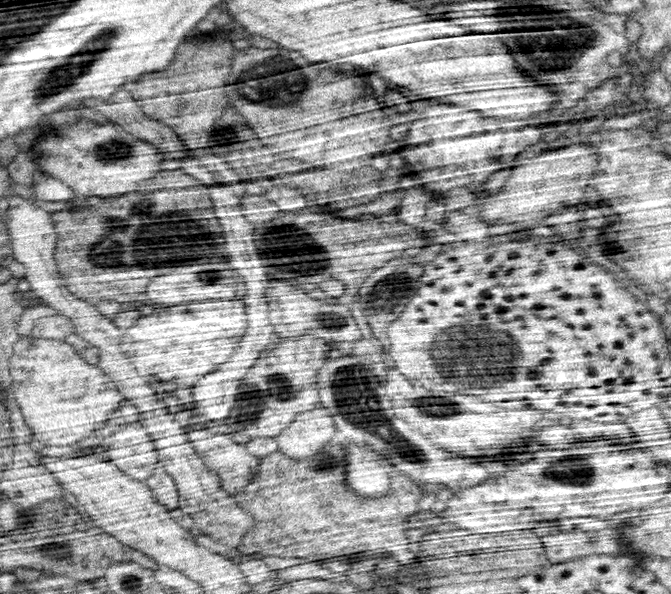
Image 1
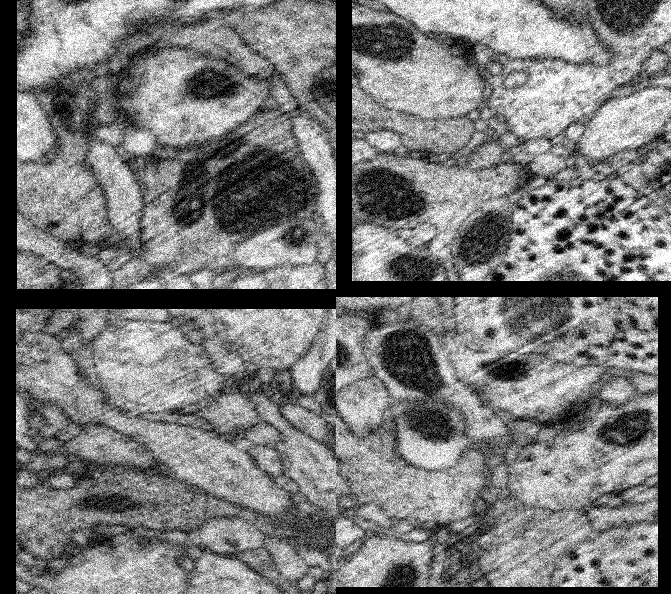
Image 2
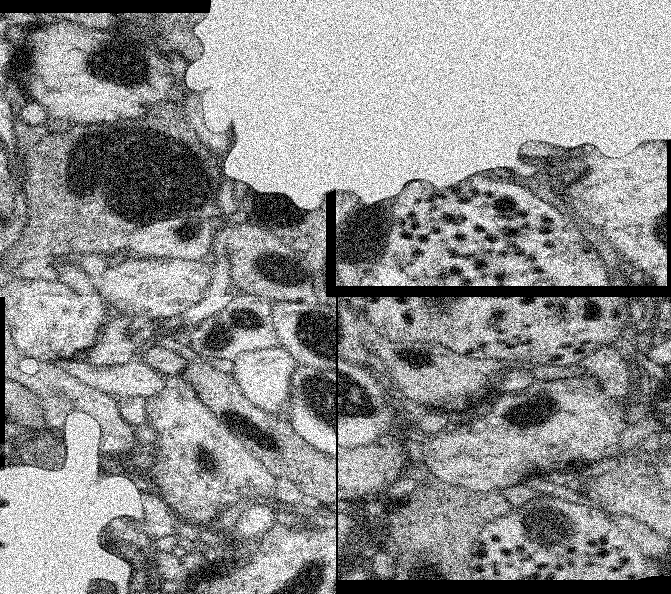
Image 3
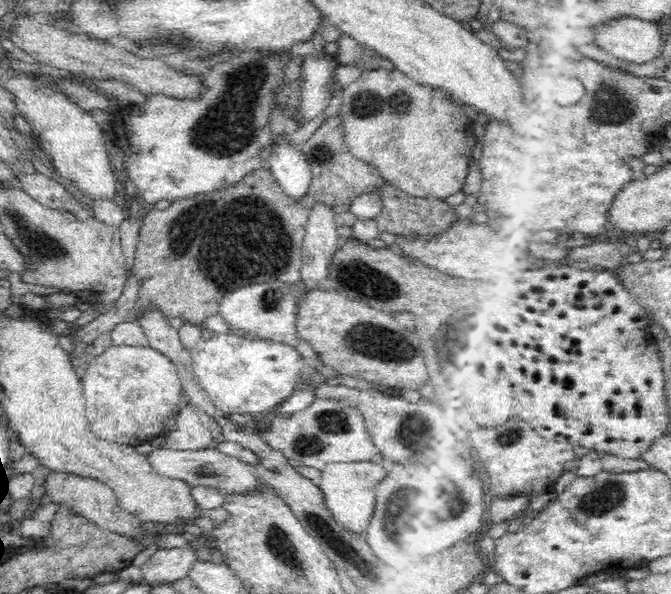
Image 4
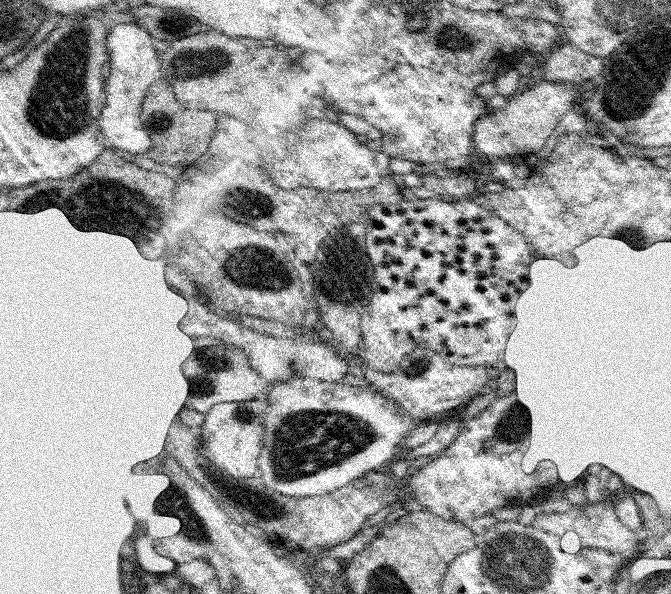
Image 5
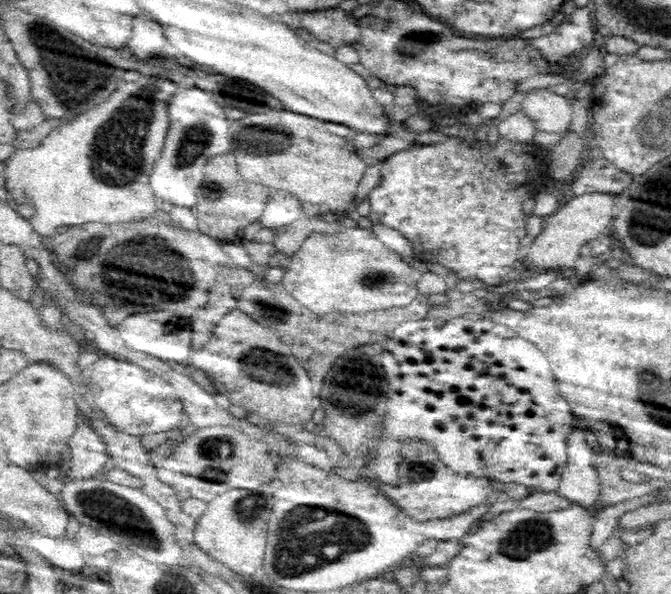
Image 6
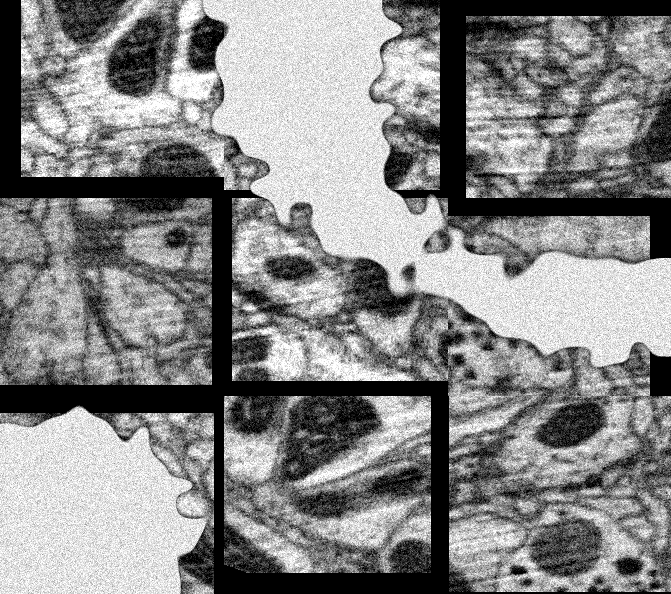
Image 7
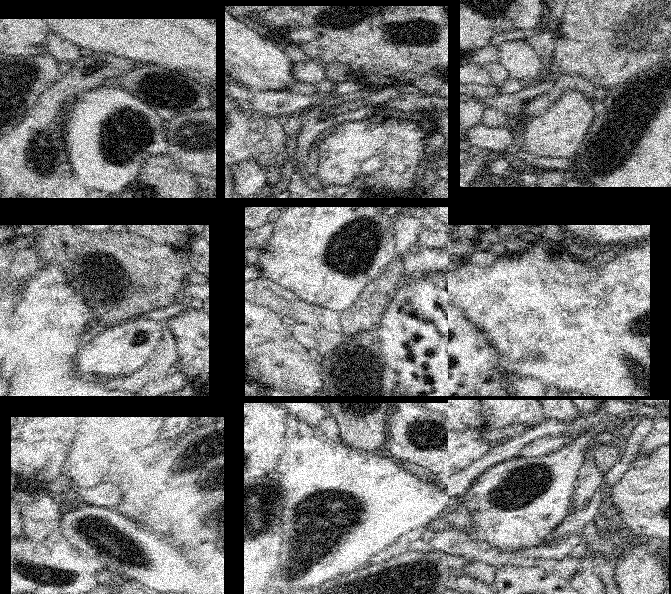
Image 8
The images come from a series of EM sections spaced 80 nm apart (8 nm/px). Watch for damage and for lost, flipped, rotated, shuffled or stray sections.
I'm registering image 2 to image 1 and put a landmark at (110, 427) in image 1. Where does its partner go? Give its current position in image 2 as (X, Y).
(208, 398)

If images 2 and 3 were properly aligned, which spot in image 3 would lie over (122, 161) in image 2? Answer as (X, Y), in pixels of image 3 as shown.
(19, 127)

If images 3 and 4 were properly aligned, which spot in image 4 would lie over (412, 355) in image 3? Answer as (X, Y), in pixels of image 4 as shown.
(502, 438)

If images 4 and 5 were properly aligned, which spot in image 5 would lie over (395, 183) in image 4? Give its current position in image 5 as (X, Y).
(245, 125)

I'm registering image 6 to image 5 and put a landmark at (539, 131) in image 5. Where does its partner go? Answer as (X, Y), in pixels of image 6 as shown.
(571, 250)

